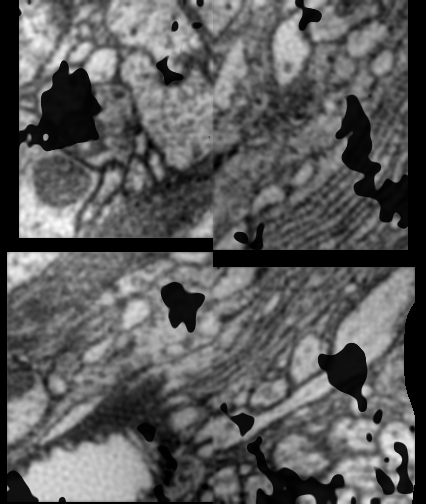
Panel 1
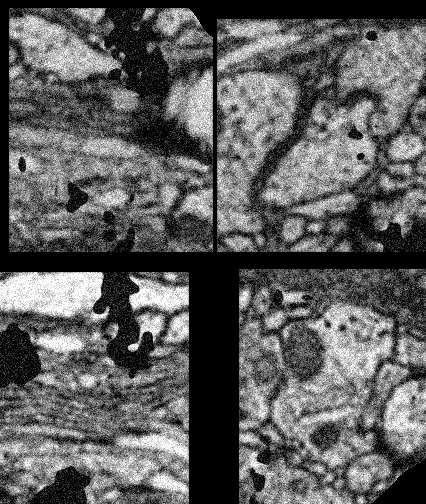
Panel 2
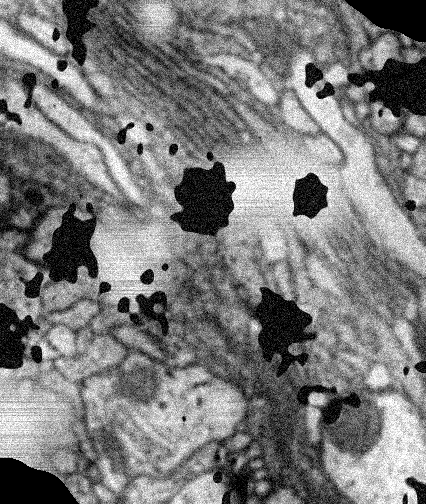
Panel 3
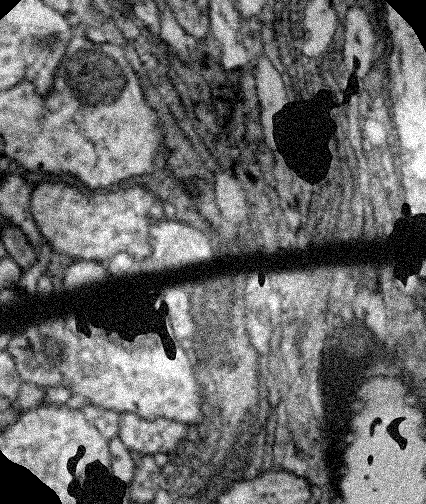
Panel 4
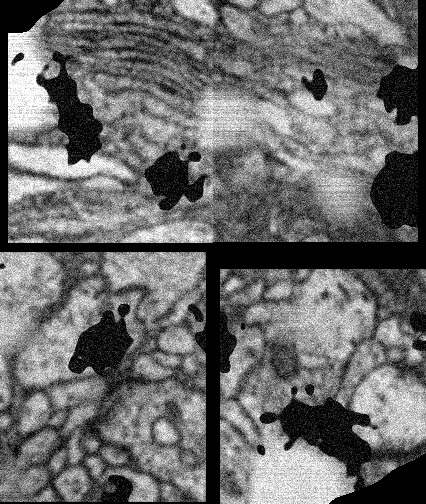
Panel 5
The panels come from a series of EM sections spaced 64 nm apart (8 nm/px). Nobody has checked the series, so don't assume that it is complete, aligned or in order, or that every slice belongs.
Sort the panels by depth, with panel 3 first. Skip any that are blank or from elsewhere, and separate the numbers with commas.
3, 5, 2, 1, 4

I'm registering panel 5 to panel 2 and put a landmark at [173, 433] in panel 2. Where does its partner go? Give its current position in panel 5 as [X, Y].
[267, 99]

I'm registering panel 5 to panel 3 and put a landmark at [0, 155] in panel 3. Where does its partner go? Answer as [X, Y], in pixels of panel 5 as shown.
[34, 229]

